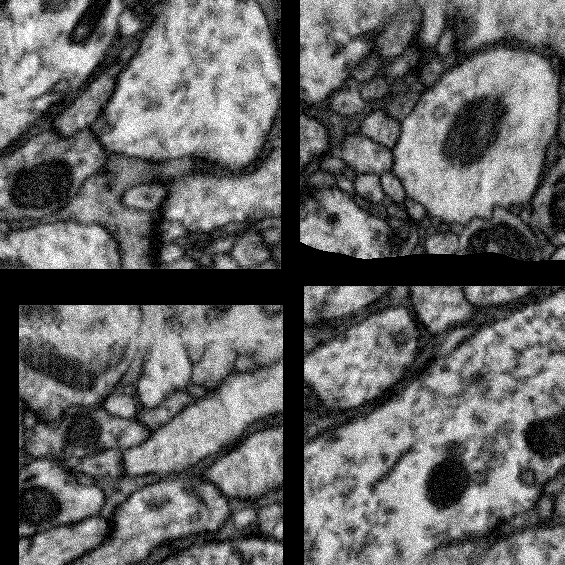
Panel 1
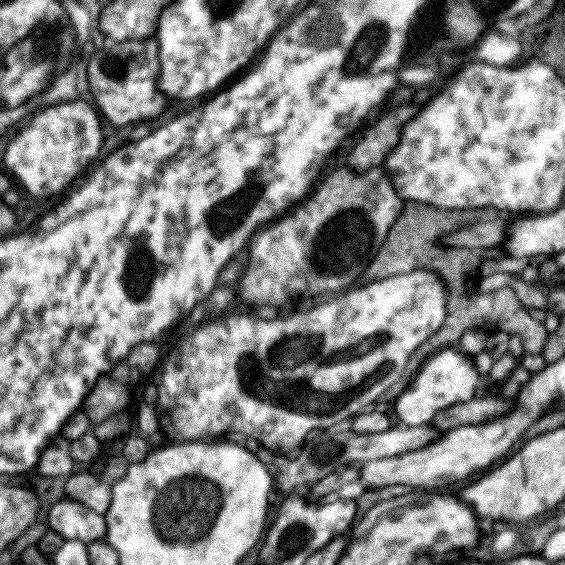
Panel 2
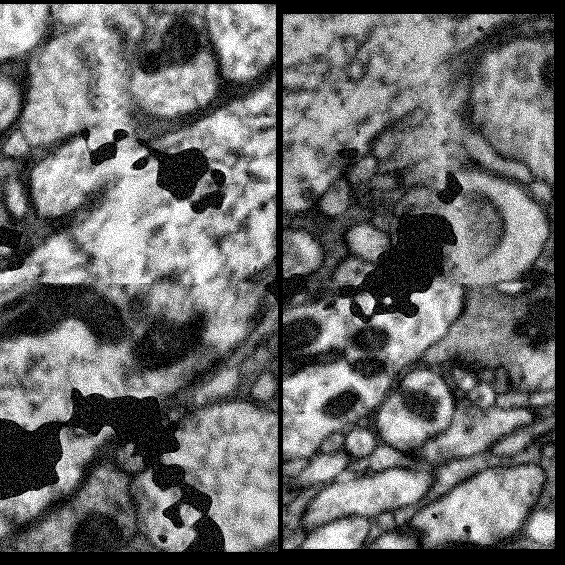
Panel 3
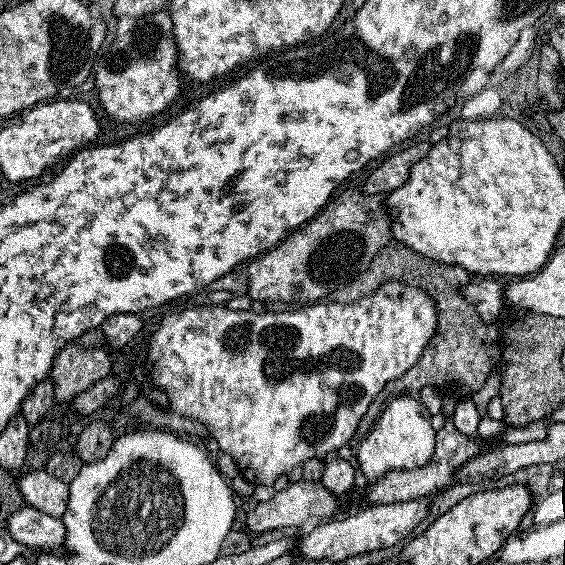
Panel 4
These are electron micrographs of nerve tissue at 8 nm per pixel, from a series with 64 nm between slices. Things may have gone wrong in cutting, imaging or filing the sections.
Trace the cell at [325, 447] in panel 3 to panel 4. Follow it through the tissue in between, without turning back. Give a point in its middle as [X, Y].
[313, 470]

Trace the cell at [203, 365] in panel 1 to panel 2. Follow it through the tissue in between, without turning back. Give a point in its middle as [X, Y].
[503, 369]

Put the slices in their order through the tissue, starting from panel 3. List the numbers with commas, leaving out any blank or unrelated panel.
3, 4, 2, 1

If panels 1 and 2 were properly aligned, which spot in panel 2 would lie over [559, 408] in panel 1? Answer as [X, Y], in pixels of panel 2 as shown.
[231, 191]

